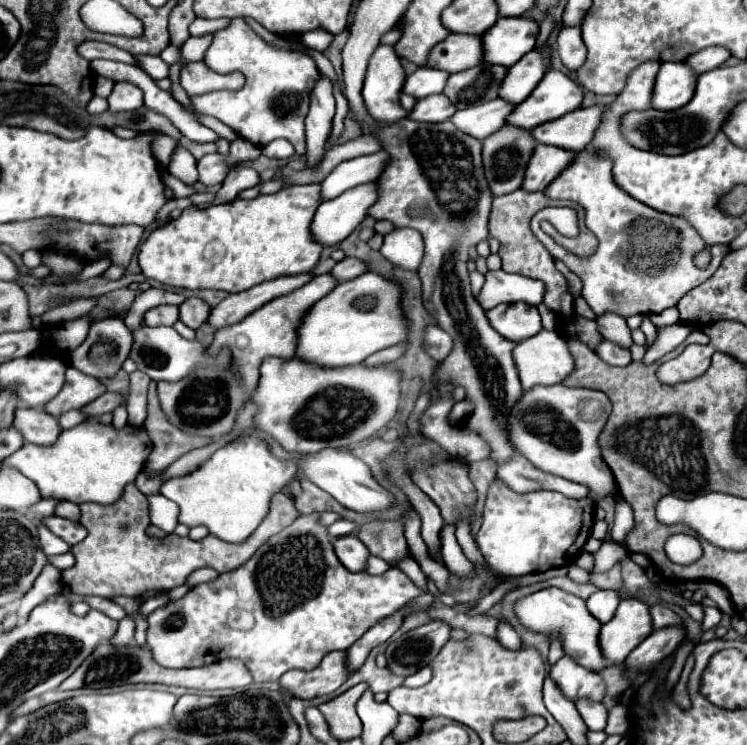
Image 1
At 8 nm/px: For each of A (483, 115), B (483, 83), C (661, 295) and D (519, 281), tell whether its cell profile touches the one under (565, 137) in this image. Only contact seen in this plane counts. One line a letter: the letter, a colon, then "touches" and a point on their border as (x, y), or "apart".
A: apart
B: apart
C: touches (582, 149)
D: apart

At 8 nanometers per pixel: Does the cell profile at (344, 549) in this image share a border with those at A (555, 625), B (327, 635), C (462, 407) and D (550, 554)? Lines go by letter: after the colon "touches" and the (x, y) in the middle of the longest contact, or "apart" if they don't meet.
A: apart
B: touches (340, 561)
C: apart
D: apart

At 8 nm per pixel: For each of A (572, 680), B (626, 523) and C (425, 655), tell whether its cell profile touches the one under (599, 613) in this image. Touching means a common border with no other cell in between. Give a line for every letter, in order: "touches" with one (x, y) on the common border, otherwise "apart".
A: apart
B: apart
C: apart

